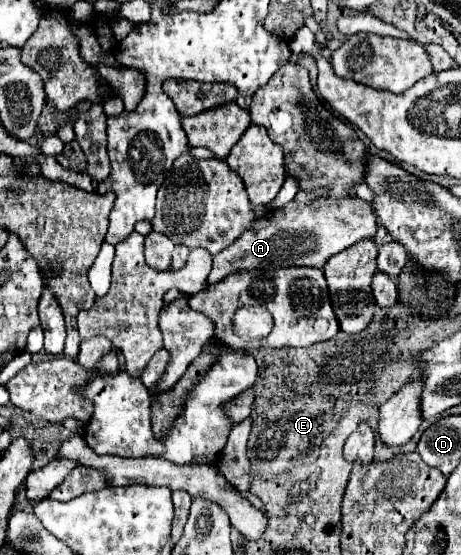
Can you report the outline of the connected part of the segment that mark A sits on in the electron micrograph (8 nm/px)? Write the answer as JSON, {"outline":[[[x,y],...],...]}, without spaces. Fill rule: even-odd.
{"outline":[[[346,198],[340,202],[310,202],[298,204],[288,202],[284,208],[272,210],[258,218],[232,246],[214,256],[212,272],[206,286],[222,282],[226,276],[244,270],[276,270],[290,266],[312,266],[322,268],[326,260],[358,240],[372,238],[376,234],[376,216],[368,202],[360,198]]]}

